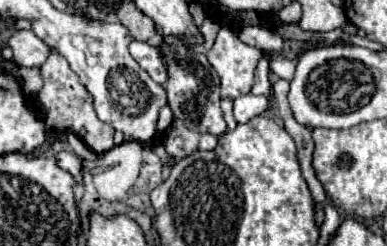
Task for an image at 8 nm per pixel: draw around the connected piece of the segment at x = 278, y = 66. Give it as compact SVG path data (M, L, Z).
M298 56L293 60L271 59L269 62L270 71L275 73L279 78L291 81L298 62Z

